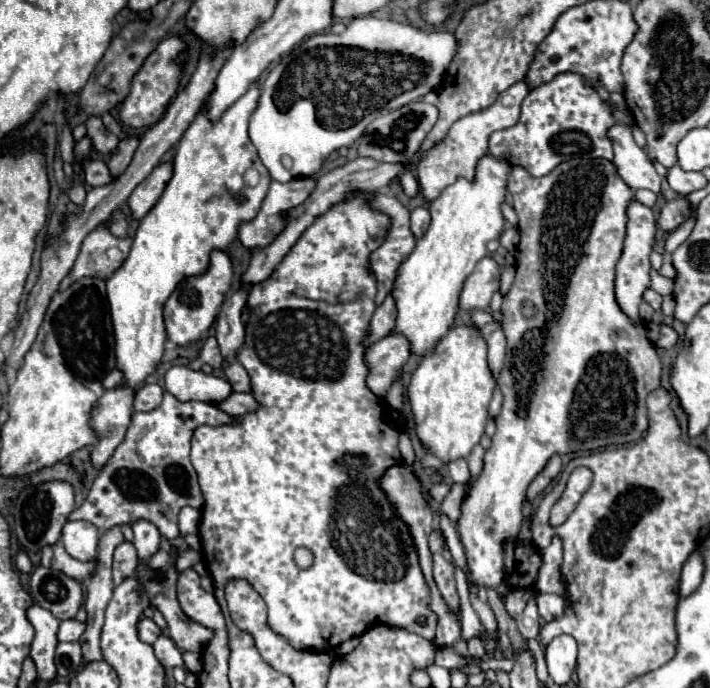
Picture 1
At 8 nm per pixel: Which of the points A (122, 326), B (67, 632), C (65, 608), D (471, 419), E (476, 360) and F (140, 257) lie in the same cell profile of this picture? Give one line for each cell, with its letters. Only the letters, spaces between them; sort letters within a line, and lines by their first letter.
A F
B
C
D E

